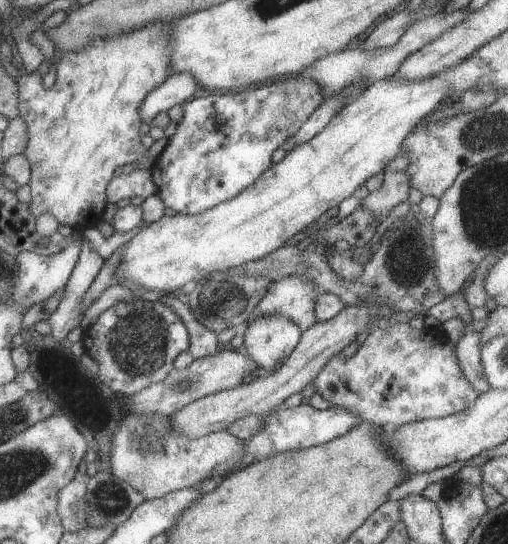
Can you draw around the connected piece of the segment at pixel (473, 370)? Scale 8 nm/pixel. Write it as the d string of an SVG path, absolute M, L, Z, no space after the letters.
M471 322L465 328L458 343L454 347L455 357L469 385L478 393L492 389L483 373L479 357L479 333L472 330Z

